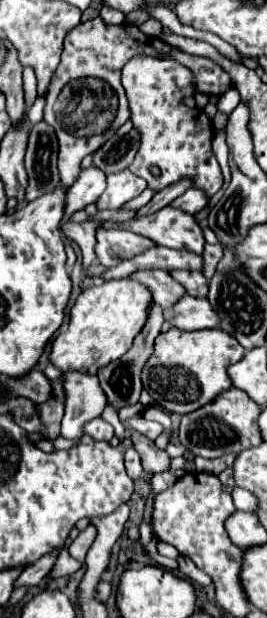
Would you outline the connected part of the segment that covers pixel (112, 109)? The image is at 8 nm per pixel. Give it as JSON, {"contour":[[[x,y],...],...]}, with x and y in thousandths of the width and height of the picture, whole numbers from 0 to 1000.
{"contour":[[[352,29],[292,39],[240,65],[232,100],[187,133],[187,146],[172,152],[165,194],[210,210],[225,230],[217,249],[217,275],[225,275],[225,301],[247,307],[277,298],[300,282],[300,262],[315,252],[345,249],[419,220],[419,197],[449,178],[449,155],[472,155],[449,136],[457,107],[502,94],[509,87],[554,87],[592,94],[667,94],[674,104],[704,107],[734,123],[734,146],[764,152],[824,155],[854,142],[869,142],[861,123],[794,97],[757,91],[712,91],[674,84],[667,78],[629,74],[599,61],[577,65],[524,52],[509,39],[449,39],[412,42],[390,39],[382,29]]]}

